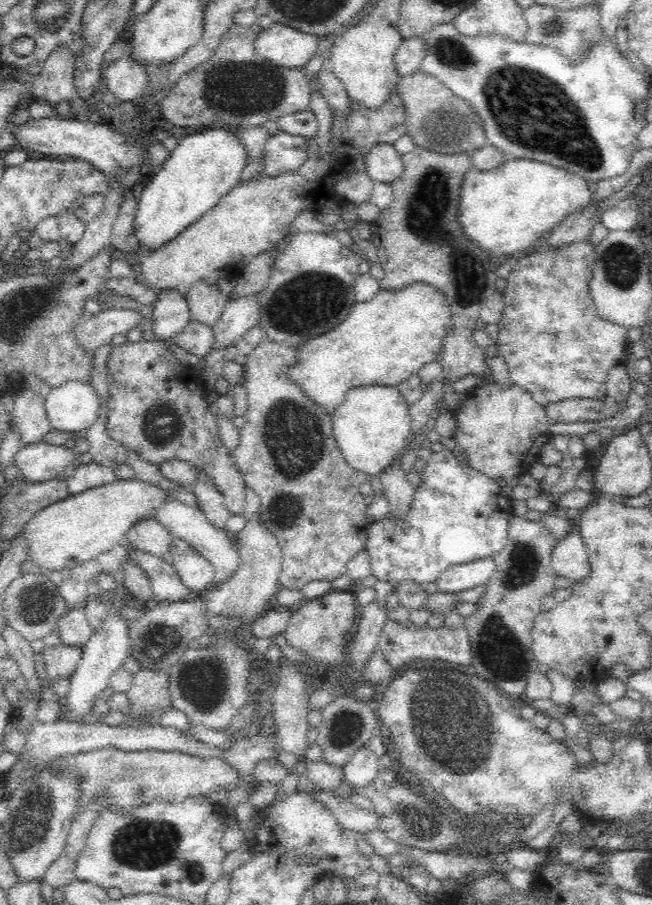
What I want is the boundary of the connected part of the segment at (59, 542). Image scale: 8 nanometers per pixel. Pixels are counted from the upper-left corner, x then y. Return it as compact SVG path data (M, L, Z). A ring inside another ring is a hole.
M135 476L132 478L132 480L115 480L112 481L110 484L103 484L98 485L96 488L89 488L84 489L84 492L76 493L75 495L69 495L64 500L56 501L54 504L49 504L46 506L46 508L43 508L40 512L37 512L24 526L24 533L26 534L29 546L30 546L30 554L28 554L28 564L36 563L36 565L40 565L39 570L33 570L38 571L42 574L46 574L48 570L50 572L52 571L58 571L60 570L66 570L72 568L76 568L76 566L80 566L84 564L85 562L88 562L89 560L95 560L100 554L106 553L114 549L116 546L119 546L122 543L125 543L127 539L127 532L132 528L132 526L135 526L135 524L138 524L140 520L144 520L144 518L153 518L156 516L156 512L159 511L160 508L164 507L164 504L170 500L170 496L172 496L172 492L170 490L164 490L162 486L144 481L142 479L138 479Z

